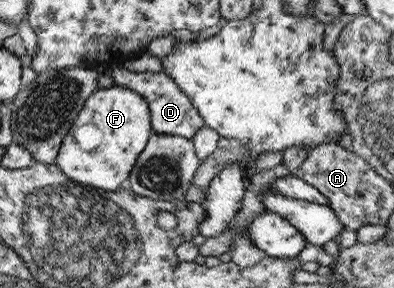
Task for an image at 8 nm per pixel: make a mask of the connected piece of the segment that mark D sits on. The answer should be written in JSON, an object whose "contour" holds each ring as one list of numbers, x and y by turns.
{"contour":[[111,67,108,70,111,79,116,85,127,87,141,95,147,101,149,107,151,129,155,134,181,135,185,139,191,140,198,129,204,126,204,120,197,113,197,110,186,97,177,84,165,72,130,72,125,67]]}

